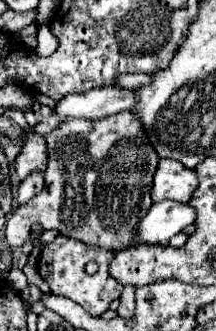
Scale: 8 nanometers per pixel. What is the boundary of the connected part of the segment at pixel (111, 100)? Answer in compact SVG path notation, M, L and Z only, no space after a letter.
M101 87L101 89L91 89L87 93L73 93L63 97L55 107L55 115L51 115L44 122L37 123L35 129L39 135L49 133L55 129L65 117L87 117L87 119L103 119L107 115L133 109L137 103L137 93L133 89L119 89L119 87Z

